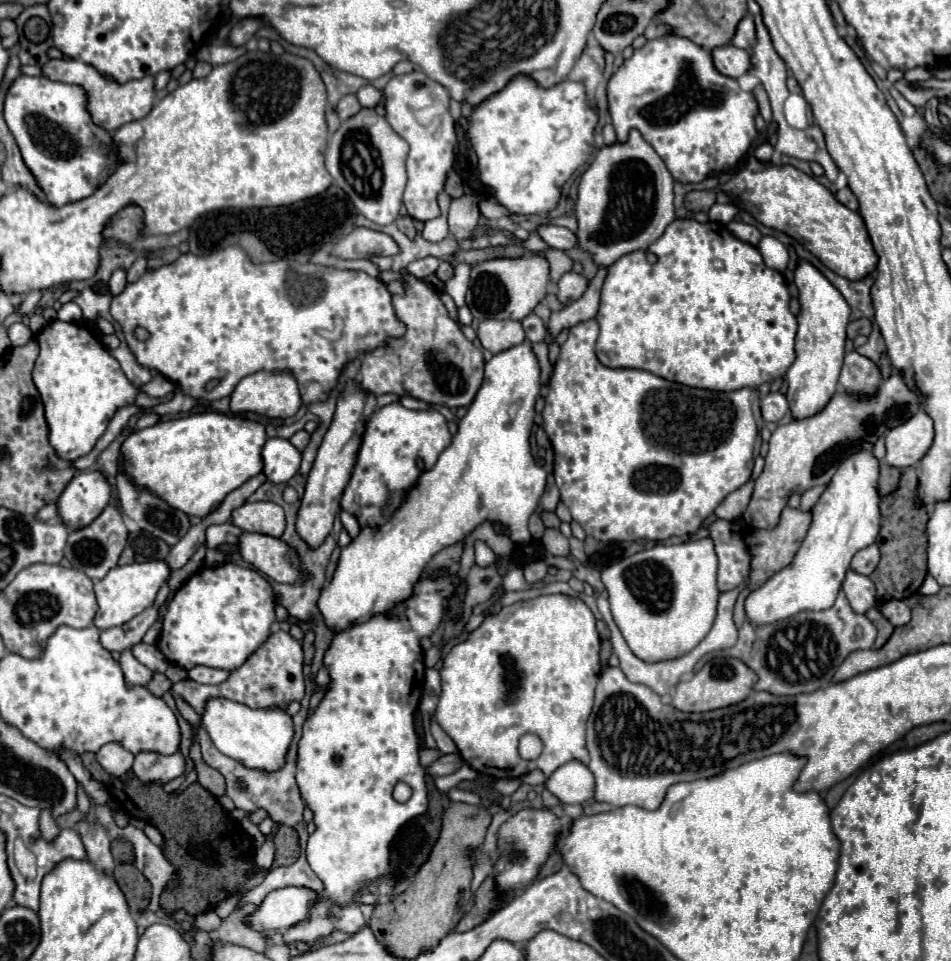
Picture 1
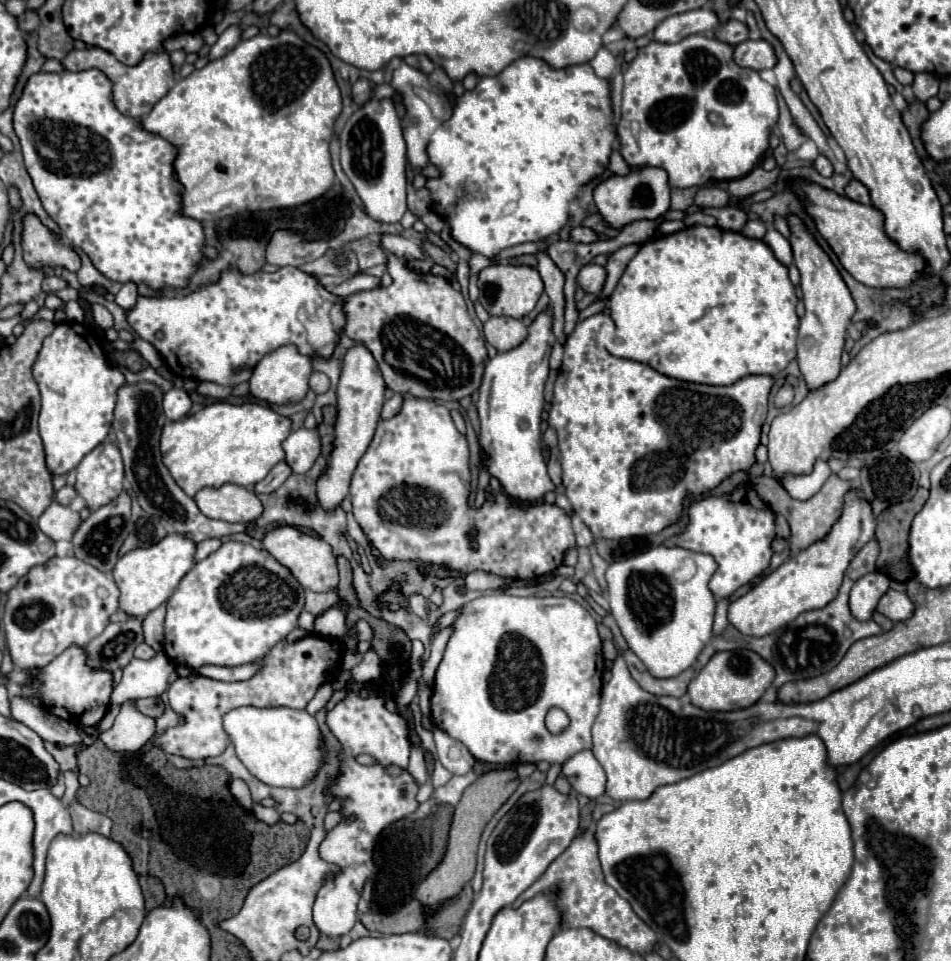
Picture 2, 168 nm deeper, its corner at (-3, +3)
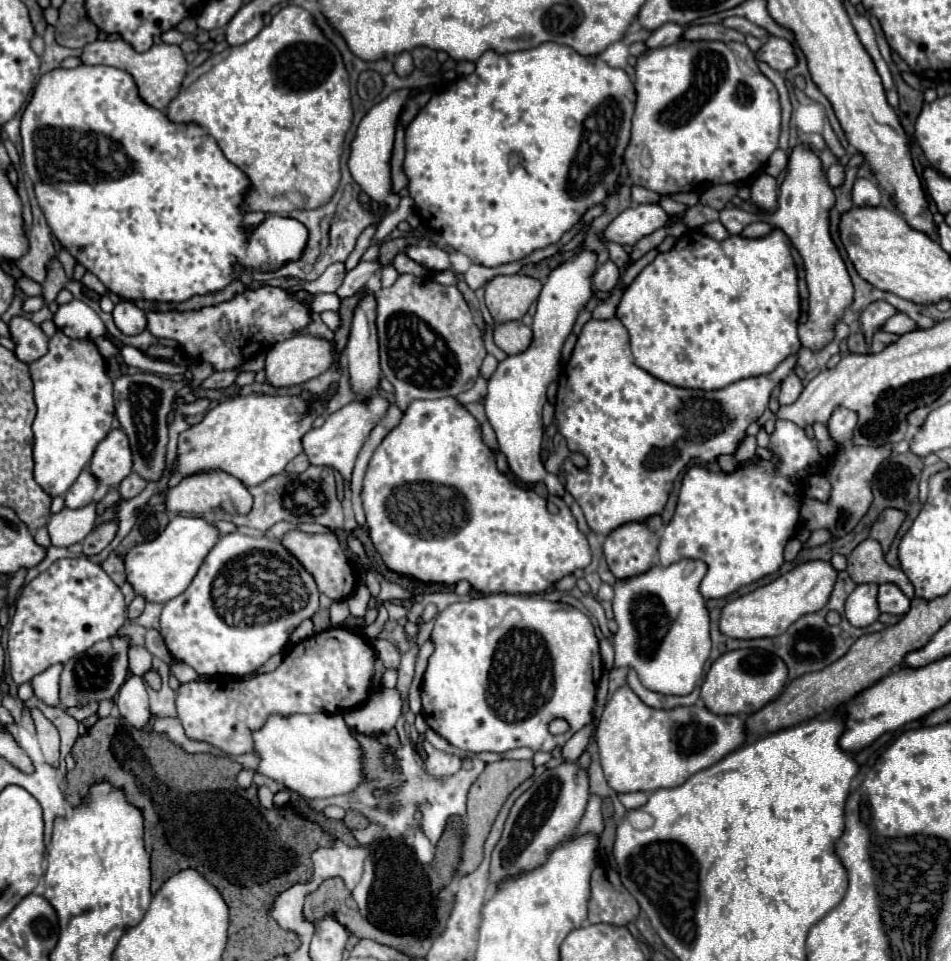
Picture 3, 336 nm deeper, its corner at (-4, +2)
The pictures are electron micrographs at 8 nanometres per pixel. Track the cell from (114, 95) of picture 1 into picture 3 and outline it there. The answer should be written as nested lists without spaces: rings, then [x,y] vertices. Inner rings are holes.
[[[98,39],[94,43],[88,43],[82,49],[80,59],[82,59],[82,63],[104,63],[110,67],[124,69],[126,73],[130,73],[134,77],[140,99],[160,111],[164,111],[168,107],[168,103],[176,97],[180,83],[186,75],[186,67],[188,67],[184,53],[180,51],[178,45],[162,43],[162,45],[152,45],[152,49],[148,49],[146,53],[134,53],[134,49],[122,39],[114,39],[114,41],[112,39]]]

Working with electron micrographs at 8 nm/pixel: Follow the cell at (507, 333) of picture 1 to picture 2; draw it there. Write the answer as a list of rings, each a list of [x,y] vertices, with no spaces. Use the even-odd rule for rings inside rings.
[[[491,316],[483,326],[483,334],[493,348],[507,352],[527,338],[527,326],[517,318]]]

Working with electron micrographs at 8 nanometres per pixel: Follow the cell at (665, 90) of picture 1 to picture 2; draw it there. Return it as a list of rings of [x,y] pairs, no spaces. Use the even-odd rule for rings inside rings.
[[[695,34],[695,36],[687,36],[677,44],[661,44],[661,42],[649,42],[645,48],[639,48],[635,60],[627,66],[625,74],[625,86],[623,86],[623,106],[621,106],[621,120],[619,120],[619,142],[621,142],[621,156],[625,158],[625,162],[631,168],[643,168],[643,166],[657,166],[663,168],[669,174],[669,186],[671,188],[691,188],[691,186],[703,186],[709,180],[737,180],[741,176],[747,176],[753,166],[757,166],[763,156],[769,150],[769,136],[771,130],[777,126],[779,120],[779,106],[777,106],[777,96],[775,96],[775,88],[771,84],[767,84],[765,80],[759,78],[759,72],[749,70],[749,68],[741,68],[731,60],[731,46],[723,44],[721,40],[713,38],[713,36],[705,36],[705,34]],[[733,64],[733,66],[731,66]],[[731,68],[733,68],[733,94],[731,92]]]

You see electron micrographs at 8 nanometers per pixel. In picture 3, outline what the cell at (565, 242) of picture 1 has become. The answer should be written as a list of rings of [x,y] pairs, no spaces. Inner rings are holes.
[[[660,205],[628,207],[604,229],[604,239],[620,245],[634,245],[640,237],[664,227],[666,221],[668,213]]]

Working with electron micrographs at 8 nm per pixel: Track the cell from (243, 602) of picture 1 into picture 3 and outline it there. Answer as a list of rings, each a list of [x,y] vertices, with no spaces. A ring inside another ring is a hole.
[[[228,533],[224,537],[218,539],[218,543],[212,547],[212,551],[206,555],[204,563],[200,565],[196,577],[192,579],[192,583],[188,585],[188,589],[184,593],[180,593],[178,597],[170,599],[168,603],[164,603],[164,609],[162,609],[162,615],[160,615],[160,633],[166,641],[166,647],[170,651],[170,655],[176,659],[176,661],[182,661],[182,663],[188,663],[192,669],[196,669],[198,675],[204,675],[204,677],[214,677],[214,675],[234,675],[234,677],[244,677],[244,675],[250,675],[254,669],[258,669],[260,665],[264,665],[272,655],[280,653],[286,643],[288,643],[288,637],[290,633],[304,621],[304,619],[310,619],[316,611],[318,611],[318,587],[312,579],[312,575],[296,561],[296,557],[292,557],[282,545],[280,541],[270,541],[268,537],[248,537],[248,535],[242,535],[242,533]]]

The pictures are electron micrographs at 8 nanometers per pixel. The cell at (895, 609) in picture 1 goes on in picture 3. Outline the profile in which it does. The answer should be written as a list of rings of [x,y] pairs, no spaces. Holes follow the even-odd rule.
[[[892,583],[880,585],[878,605],[880,605],[882,613],[890,613],[890,615],[898,615],[898,617],[904,617],[910,611],[910,599]]]

